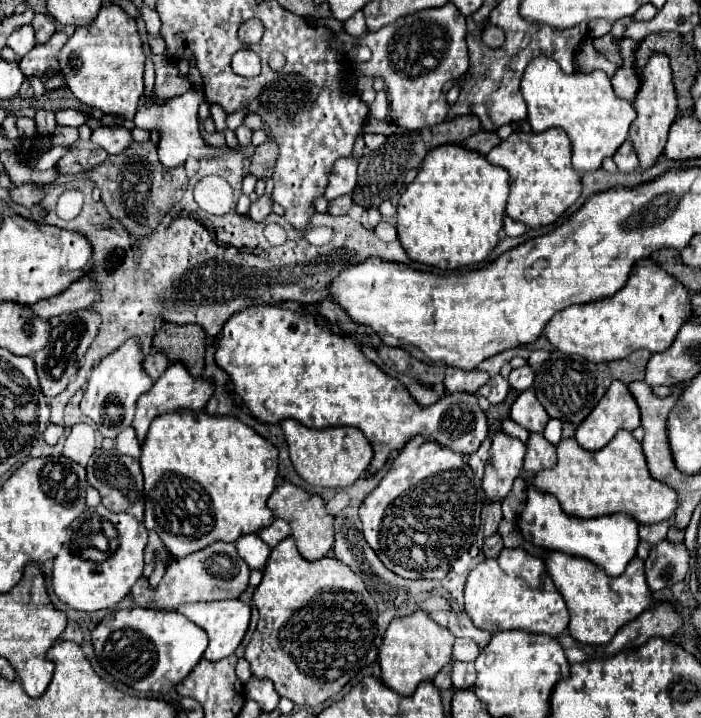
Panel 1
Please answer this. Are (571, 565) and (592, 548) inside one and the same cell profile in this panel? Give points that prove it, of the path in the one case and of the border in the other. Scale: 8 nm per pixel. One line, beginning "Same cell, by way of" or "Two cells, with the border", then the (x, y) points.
Two cells, with the border (549, 551), (559, 550), (572, 556), (591, 560), (594, 564), (600, 566), (608, 576), (614, 578), (621, 576), (629, 563)

